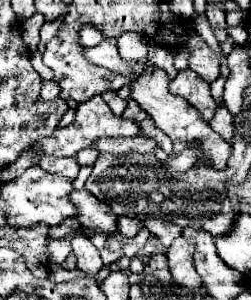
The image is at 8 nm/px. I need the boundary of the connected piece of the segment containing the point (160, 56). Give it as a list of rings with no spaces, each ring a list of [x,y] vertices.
[[[149,45],[149,55],[147,55],[147,61],[153,65],[153,67],[159,67],[159,69],[165,69],[169,79],[175,77],[177,69],[173,65],[173,55],[165,49],[165,47],[159,47],[159,45]]]

